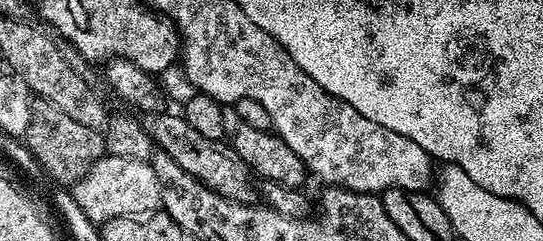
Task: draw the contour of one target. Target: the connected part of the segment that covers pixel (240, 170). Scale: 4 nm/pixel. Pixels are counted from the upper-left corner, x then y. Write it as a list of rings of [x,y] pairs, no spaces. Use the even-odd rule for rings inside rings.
[[[158,113],[149,121],[151,123],[150,125],[148,123],[148,132],[155,146],[170,154],[174,161],[184,168],[184,171],[196,178],[204,187],[208,187],[214,193],[219,193],[221,197],[226,197],[229,201],[250,203],[255,200],[255,178],[244,163],[244,159],[236,155],[233,147],[226,146],[225,149],[222,141],[204,139],[204,135],[197,134],[178,113],[174,115]]]

